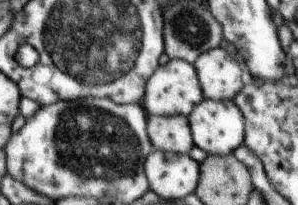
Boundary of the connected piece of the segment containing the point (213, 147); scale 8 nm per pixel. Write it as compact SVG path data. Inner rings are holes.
M204 98L187 116L196 146L213 156L234 153L245 138L245 119L233 100Z

